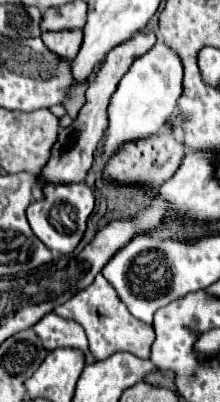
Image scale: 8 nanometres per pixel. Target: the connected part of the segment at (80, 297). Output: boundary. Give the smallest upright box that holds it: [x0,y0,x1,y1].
[53,274,155,360]

